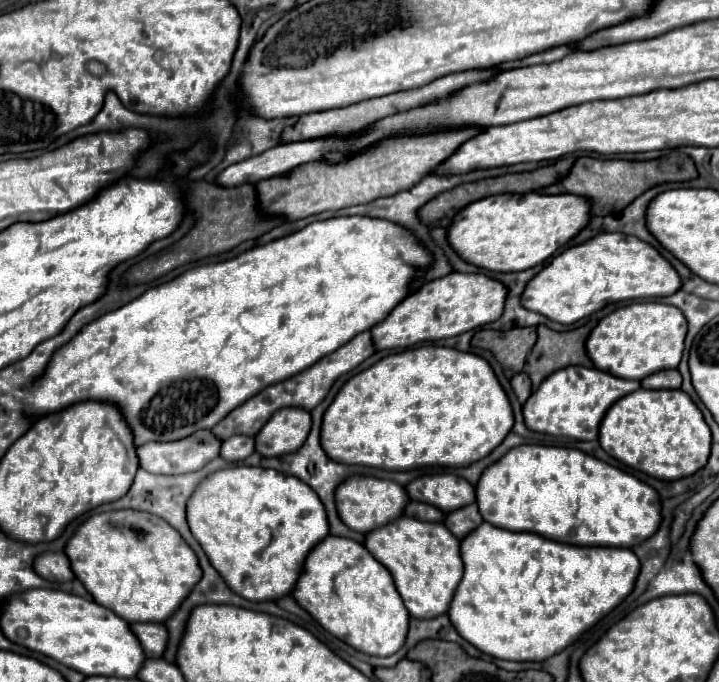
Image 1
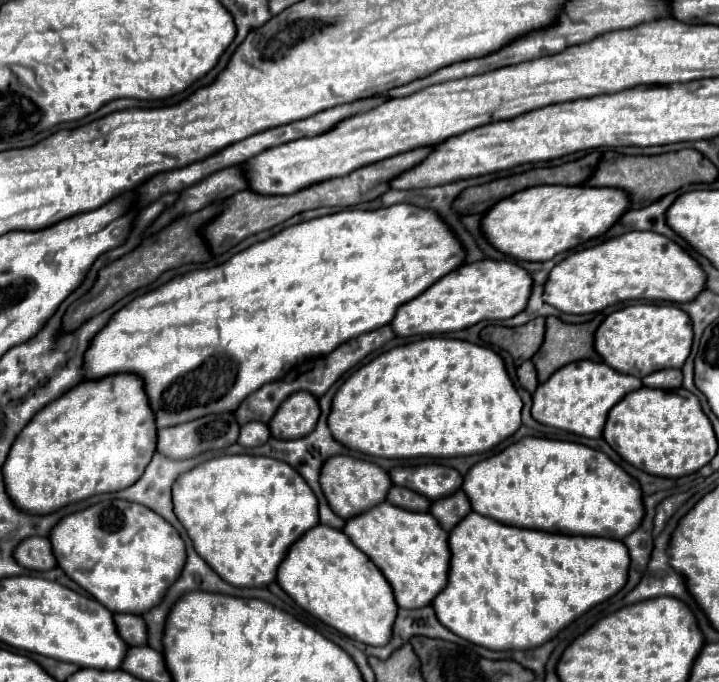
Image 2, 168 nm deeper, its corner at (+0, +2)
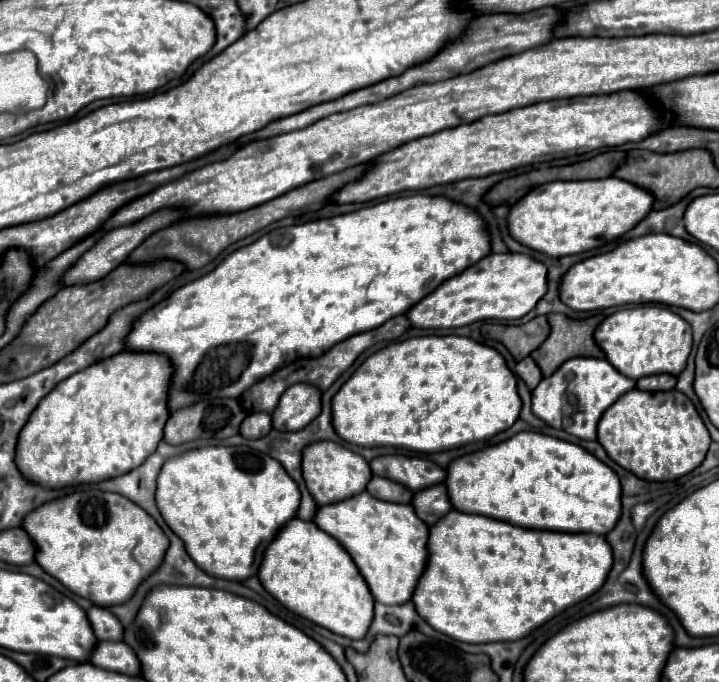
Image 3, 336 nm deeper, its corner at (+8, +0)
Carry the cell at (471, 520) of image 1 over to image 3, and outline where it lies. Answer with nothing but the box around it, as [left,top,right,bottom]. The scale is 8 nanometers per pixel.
[412,483,452,527]

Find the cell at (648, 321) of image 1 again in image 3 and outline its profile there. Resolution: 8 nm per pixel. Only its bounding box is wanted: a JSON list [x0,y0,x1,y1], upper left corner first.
[594,305,692,379]

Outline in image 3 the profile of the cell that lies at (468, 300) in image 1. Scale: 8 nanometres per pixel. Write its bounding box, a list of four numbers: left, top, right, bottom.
[406,255,546,329]

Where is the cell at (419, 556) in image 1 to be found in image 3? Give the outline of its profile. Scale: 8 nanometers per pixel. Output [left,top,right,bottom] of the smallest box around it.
[314,491,430,605]

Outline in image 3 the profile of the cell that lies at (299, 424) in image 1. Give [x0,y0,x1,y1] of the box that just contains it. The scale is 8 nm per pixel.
[272,383,320,431]

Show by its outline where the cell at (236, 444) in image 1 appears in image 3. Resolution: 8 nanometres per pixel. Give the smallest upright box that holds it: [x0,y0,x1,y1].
[240,413,272,439]

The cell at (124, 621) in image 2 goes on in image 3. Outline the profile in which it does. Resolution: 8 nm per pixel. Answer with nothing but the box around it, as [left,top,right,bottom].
[88,607,124,641]

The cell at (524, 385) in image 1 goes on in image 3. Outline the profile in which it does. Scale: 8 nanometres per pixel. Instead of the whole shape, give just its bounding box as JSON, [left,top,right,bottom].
[514,357,542,391]

